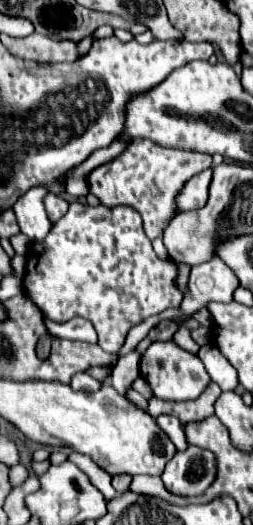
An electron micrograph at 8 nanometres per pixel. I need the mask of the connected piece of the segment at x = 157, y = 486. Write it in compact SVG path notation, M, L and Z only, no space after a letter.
M136 475L132 485L130 485L130 491L134 493L140 493L140 495L152 495L152 497L160 497L160 499L166 499L170 503L176 503L176 505L186 505L186 499L180 497L180 495L174 495L174 493L168 493L168 489L164 489L164 483L160 477L152 477L152 475Z

